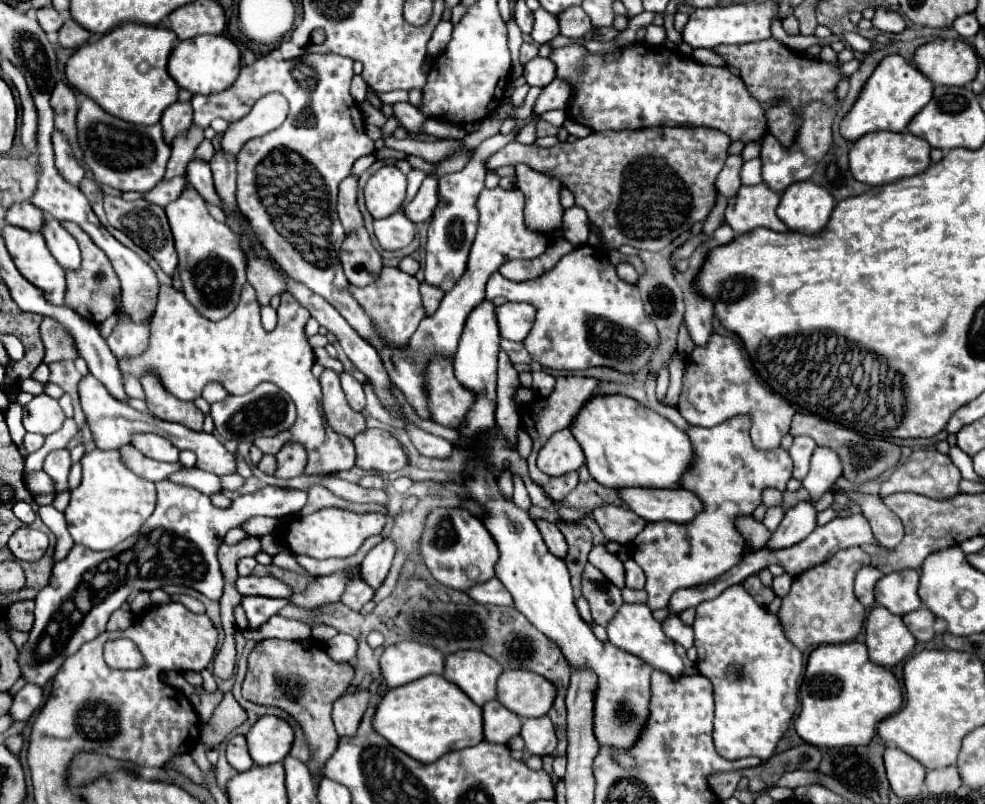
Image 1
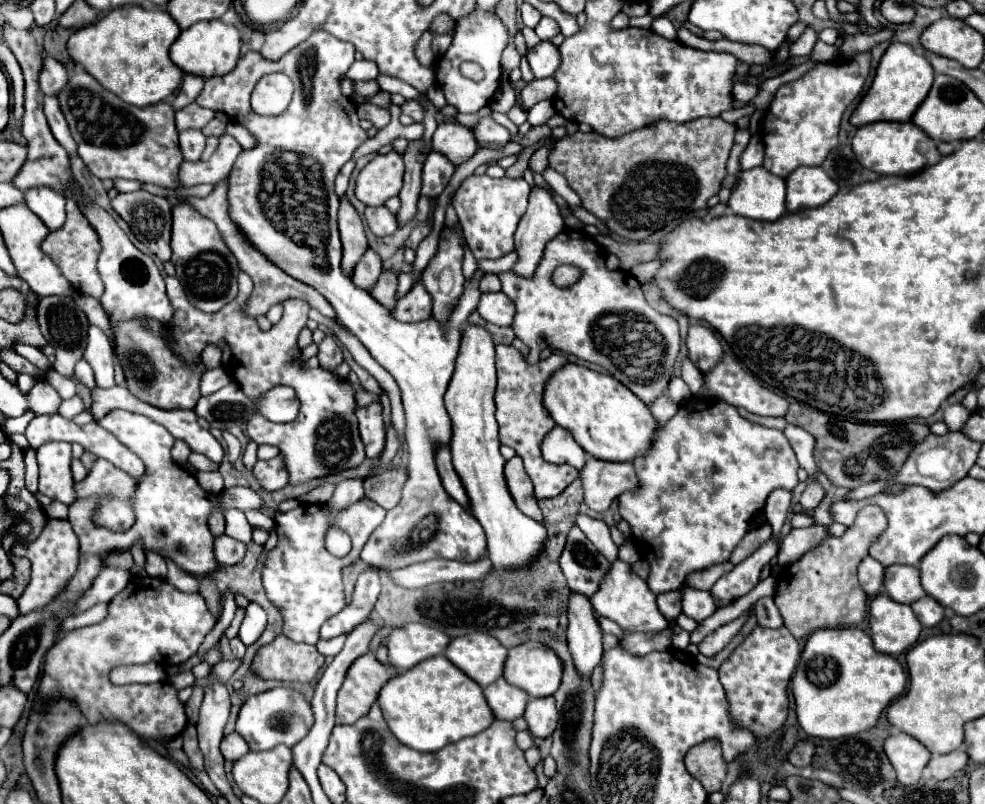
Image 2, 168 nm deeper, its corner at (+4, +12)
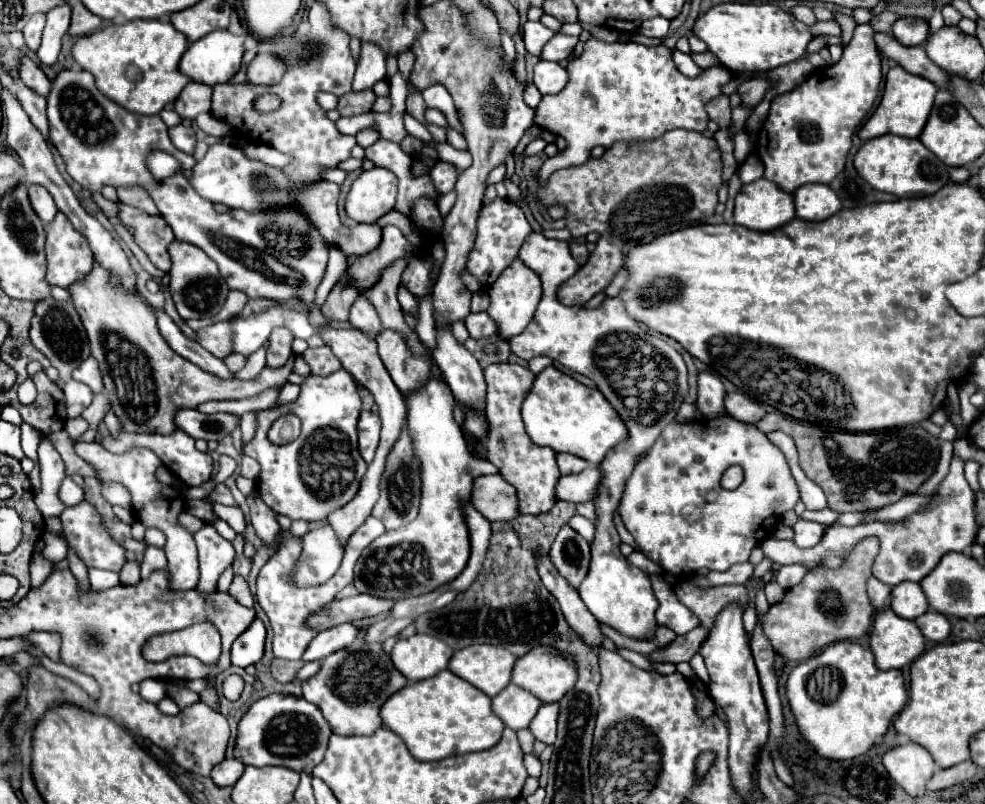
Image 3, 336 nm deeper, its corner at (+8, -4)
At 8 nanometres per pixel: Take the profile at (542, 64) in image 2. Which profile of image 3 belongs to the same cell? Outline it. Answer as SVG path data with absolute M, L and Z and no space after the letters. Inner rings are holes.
M540 60L534 68L534 84L540 94L556 94L568 84L568 72L558 62Z

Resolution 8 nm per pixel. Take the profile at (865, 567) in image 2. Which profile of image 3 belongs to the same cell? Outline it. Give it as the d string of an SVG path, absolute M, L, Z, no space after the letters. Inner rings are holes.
M876 578L868 580L868 598L870 598L870 602L876 610L882 610L882 608L888 606L890 592L892 592L892 586L888 586L888 584L884 584Z

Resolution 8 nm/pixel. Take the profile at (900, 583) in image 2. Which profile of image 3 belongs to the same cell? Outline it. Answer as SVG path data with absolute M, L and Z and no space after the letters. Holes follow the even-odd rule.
M900 582L892 590L890 608L898 616L914 620L914 618L918 618L920 614L924 614L928 610L928 600L926 600L920 584L916 584L916 582Z

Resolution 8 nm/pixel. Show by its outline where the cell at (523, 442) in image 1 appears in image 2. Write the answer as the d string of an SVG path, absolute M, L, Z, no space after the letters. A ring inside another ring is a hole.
M514 456L512 460L506 462L506 468L504 468L504 476L508 480L508 490L512 492L512 498L516 502L516 506L530 518L534 518L536 522L544 524L544 514L542 510L538 508L538 500L534 496L534 486L532 486L532 480L528 478L528 474L524 472L524 466L522 466L522 458L520 456Z

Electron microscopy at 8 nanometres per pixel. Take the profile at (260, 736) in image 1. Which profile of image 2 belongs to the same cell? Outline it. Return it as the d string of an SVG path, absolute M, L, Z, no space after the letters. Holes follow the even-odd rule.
M274 688L268 692L256 694L244 702L244 706L238 714L236 732L248 742L250 750L264 752L264 750L276 748L280 744L292 748L296 742L300 742L304 738L304 732L308 732L310 726L312 726L310 702L294 690Z

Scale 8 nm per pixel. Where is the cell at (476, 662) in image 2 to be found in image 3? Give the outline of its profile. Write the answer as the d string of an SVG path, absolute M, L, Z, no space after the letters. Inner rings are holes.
M484 644L456 650L448 664L448 670L492 698L510 684L514 664L516 656L512 652Z

